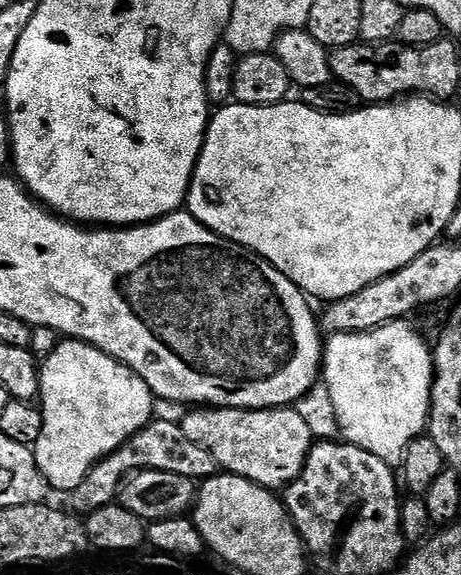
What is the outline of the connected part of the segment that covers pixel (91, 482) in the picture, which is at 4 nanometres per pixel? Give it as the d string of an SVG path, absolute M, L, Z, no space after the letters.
M153 419L145 428L138 430L138 434L134 434L122 446L118 446L118 450L114 450L105 460L98 461L88 471L87 478L70 493L73 508L71 511L86 518L94 510L102 510L102 506L117 503L124 481L132 473L146 470L162 470L178 474L193 482L203 482L218 472L214 458L210 458L210 454L206 454L202 446L190 442L190 438L186 438L179 424Z

